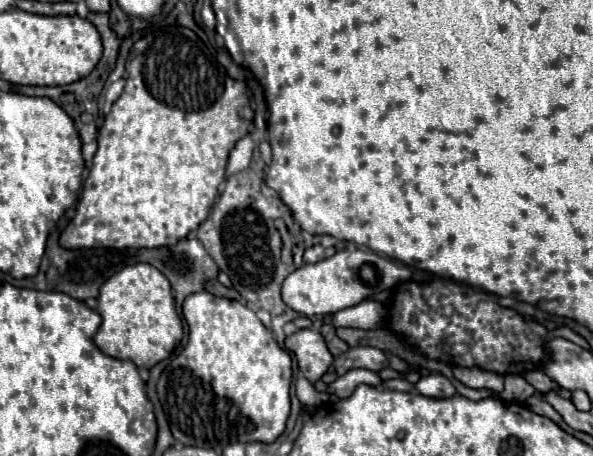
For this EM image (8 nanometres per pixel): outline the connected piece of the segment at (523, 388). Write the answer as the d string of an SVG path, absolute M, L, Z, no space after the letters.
M507 374L505 388L497 396L505 402L525 402L533 394L535 394L535 388L527 380L523 380L521 376L515 376L515 374Z

